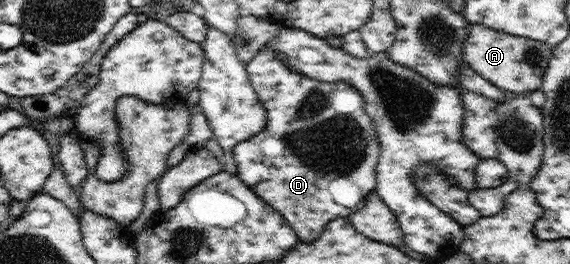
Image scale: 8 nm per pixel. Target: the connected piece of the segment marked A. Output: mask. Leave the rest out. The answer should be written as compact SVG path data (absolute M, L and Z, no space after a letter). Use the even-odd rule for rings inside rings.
M471 24L467 39L463 43L463 59L471 69L506 94L528 94L540 89L547 62L553 51L549 45L541 41L525 41L525 39L527 37L513 37L513 35L497 33L495 29L485 29L481 25Z

